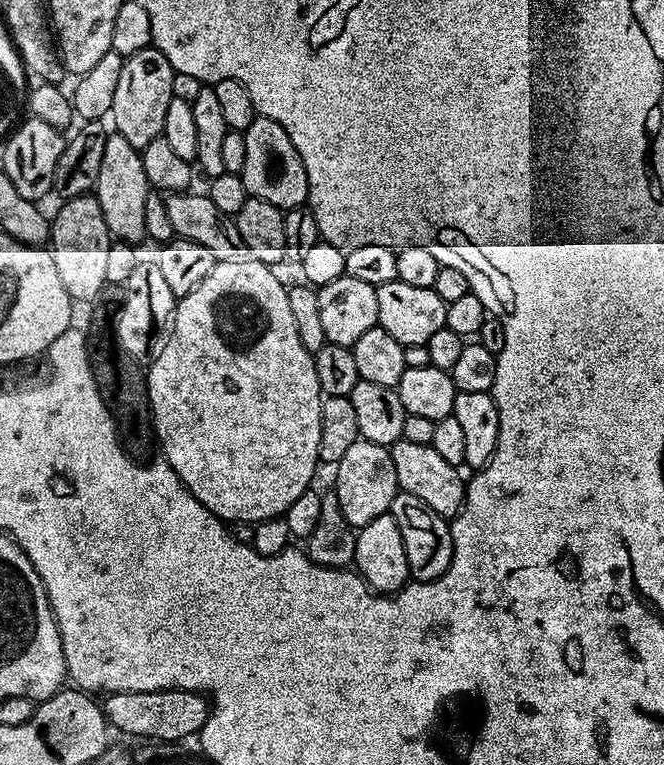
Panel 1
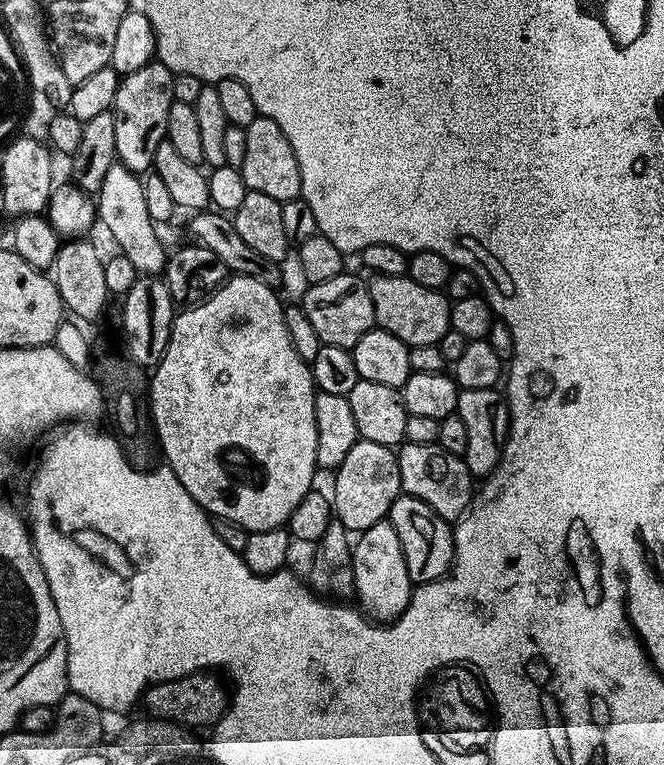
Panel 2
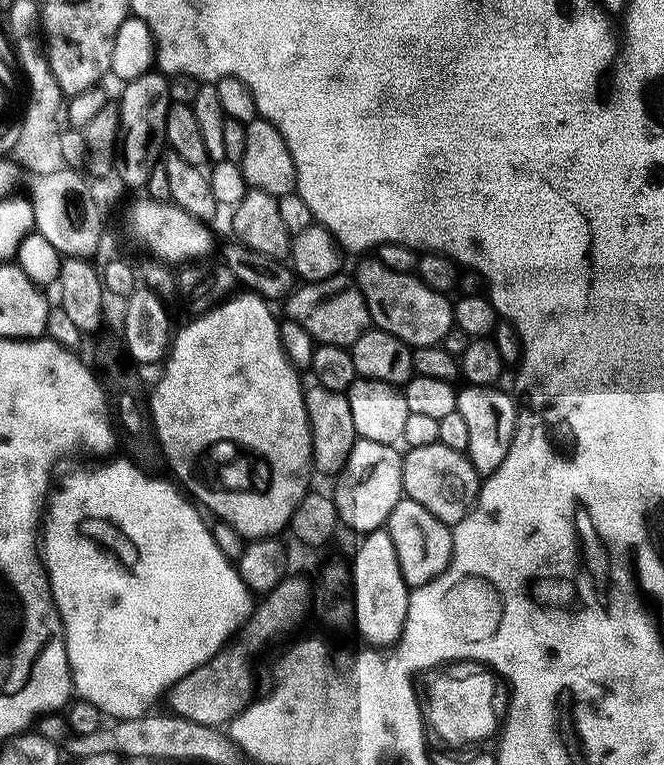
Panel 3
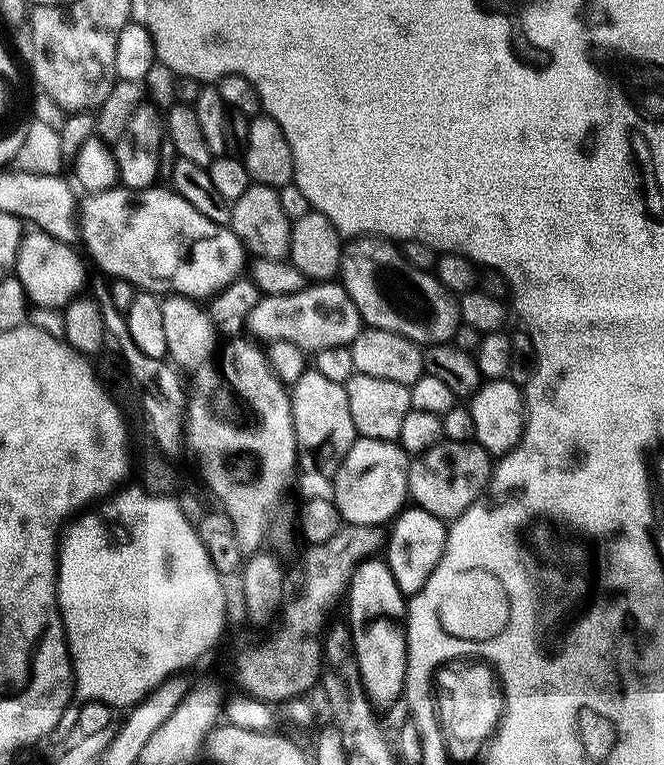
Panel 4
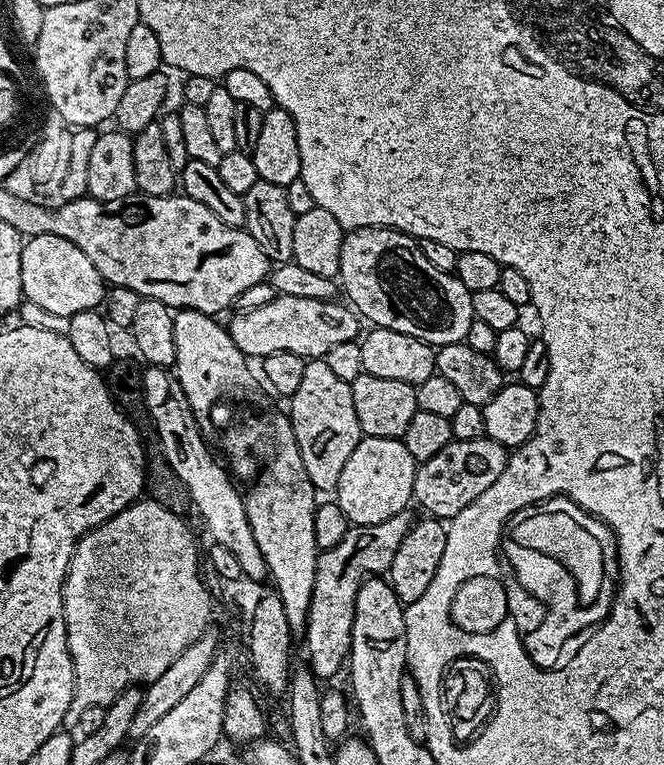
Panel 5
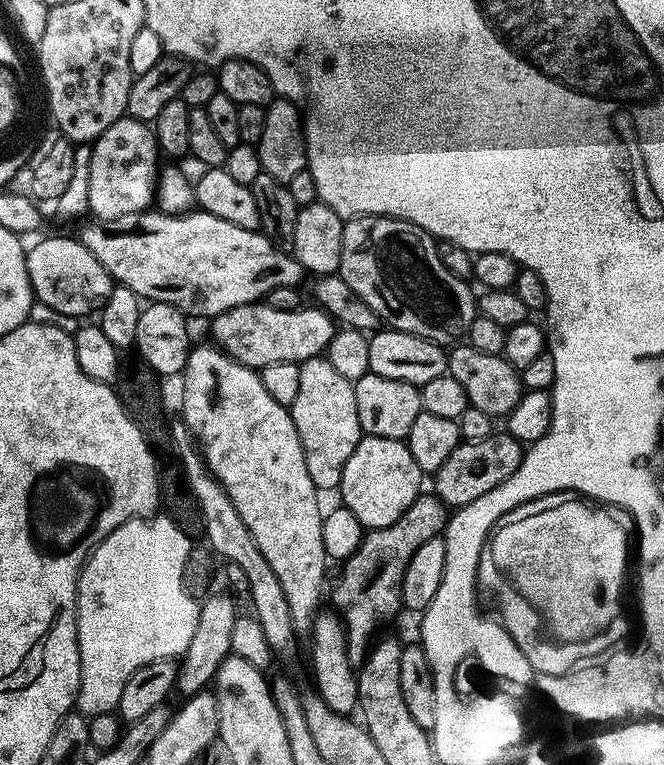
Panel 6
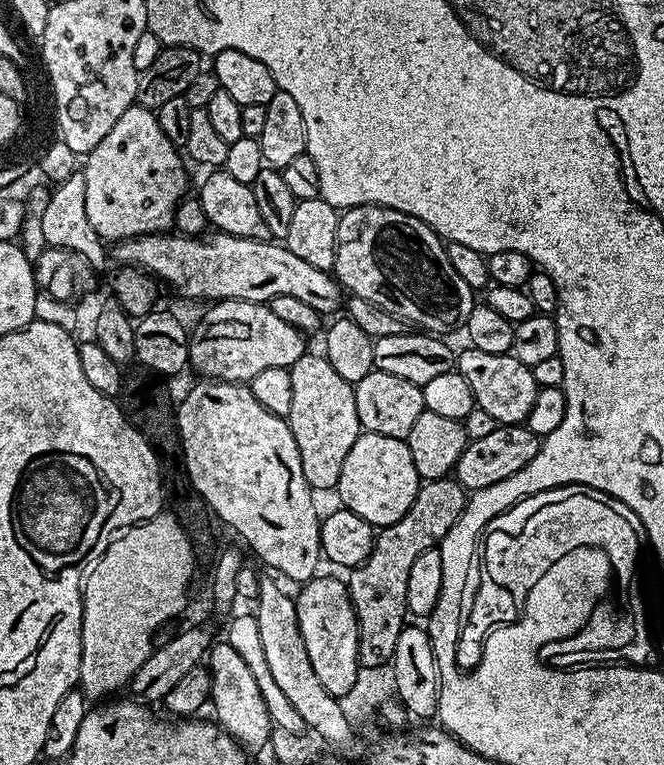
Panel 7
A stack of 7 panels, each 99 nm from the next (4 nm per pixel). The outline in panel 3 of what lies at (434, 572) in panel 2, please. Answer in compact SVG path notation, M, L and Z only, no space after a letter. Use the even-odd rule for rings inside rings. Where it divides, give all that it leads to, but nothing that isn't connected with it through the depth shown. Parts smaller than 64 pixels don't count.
M402 497L388 516L386 529L397 552L401 576L410 588L426 585L445 571L452 557L451 527L424 506Z

